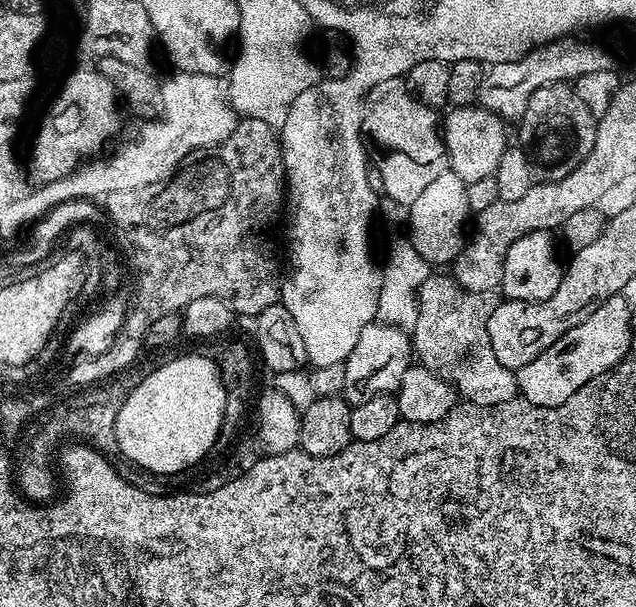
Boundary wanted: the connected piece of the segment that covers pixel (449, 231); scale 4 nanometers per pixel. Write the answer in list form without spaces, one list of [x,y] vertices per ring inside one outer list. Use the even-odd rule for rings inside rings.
[[[446,169],[442,172],[442,176],[436,177],[426,189],[418,196],[418,200],[414,200],[411,206],[406,210],[406,226],[410,231],[410,237],[414,248],[418,251],[423,258],[430,264],[436,262],[445,262],[451,264],[456,261],[462,249],[462,243],[466,238],[466,230],[464,234],[464,221],[470,218],[470,211],[468,209],[468,201],[466,200],[466,188],[468,183],[461,180],[457,174],[451,170]]]

